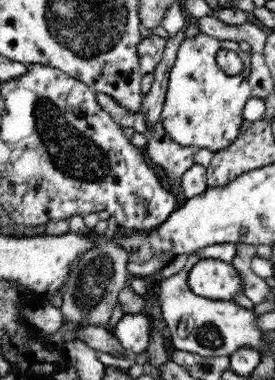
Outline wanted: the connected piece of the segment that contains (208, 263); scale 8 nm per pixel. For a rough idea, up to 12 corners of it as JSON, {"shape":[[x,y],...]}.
{"shape":[[213,258],[190,263],[188,285],[203,298],[233,301],[241,273]]}

